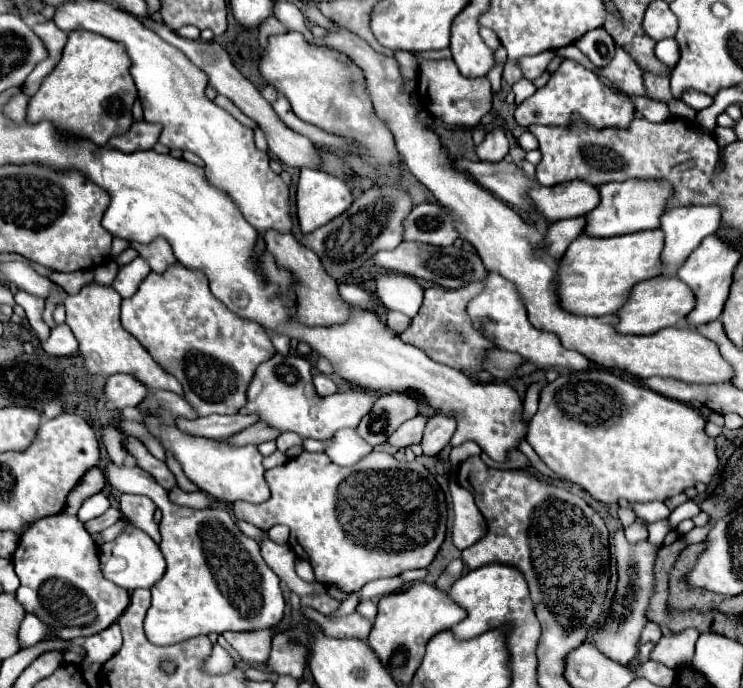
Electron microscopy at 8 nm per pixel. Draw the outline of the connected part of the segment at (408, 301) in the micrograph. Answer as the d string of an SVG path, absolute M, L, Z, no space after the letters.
M379 271L375 281L377 297L387 309L401 311L410 318L419 311L425 289L415 277L395 271Z

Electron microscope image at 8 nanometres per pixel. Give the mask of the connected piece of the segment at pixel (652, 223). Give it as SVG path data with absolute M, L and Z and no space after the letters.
M627 179L623 183L605 183L599 187L601 203L587 215L585 233L593 237L613 237L645 229L657 229L659 219L671 201L671 185L667 181L635 181Z

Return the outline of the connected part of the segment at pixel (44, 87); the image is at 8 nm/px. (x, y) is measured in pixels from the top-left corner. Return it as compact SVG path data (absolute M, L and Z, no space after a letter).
M83 29L71 31L61 61L29 101L27 121L53 121L65 133L105 145L111 137L127 133L133 123L131 107L137 99L137 89L129 67L131 59L119 41Z

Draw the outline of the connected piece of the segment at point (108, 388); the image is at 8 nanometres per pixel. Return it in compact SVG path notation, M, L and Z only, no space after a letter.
M123 373L107 377L103 391L107 397L107 407L111 409L137 407L149 395L149 389L145 385L139 385L137 377L123 375Z

